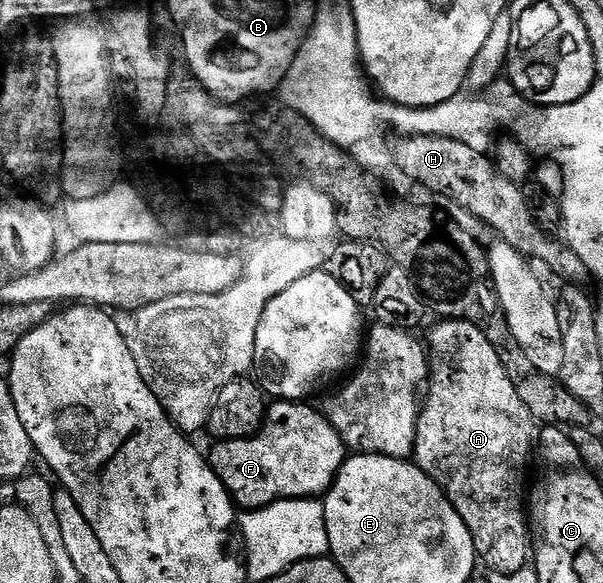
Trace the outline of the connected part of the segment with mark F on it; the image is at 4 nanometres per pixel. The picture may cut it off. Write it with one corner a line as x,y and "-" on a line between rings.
273,401
267,407
267,422
262,426
257,434
252,435
250,439
227,439
216,444
217,448
213,452
208,452
207,458
212,466
214,473
223,481
223,485
229,490
229,496
232,497
234,504
241,509
256,509
266,507
268,503
278,503
281,499
312,499
321,497
332,487
334,479
341,471
341,466
345,464
347,458
347,448
339,433
331,425
331,421
326,419
320,410
317,411
305,401

